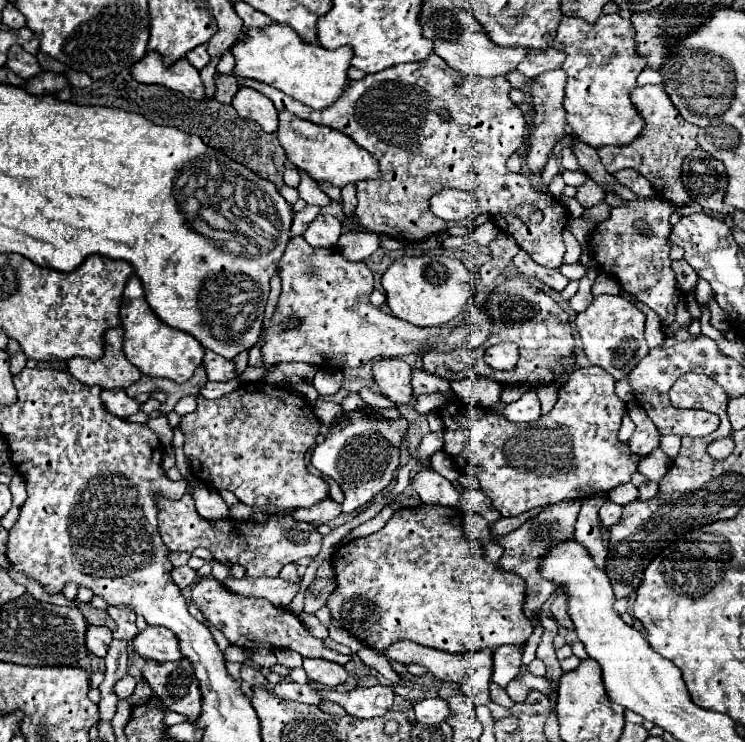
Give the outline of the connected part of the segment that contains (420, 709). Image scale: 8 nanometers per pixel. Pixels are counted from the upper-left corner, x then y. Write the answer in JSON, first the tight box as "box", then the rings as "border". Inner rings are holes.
{"box":[414,698,450,724],"border":[[[424,698],[414,704],[414,714],[420,724],[438,724],[450,716],[450,710],[442,698]]]}

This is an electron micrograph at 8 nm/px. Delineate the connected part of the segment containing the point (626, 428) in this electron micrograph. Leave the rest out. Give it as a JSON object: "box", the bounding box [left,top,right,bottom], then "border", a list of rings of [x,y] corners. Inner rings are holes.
{"box":[618,414,635,442],"border":[[[626,414],[622,419],[620,430],[618,431],[618,439],[622,442],[628,442],[634,430],[635,430],[635,424]]]}

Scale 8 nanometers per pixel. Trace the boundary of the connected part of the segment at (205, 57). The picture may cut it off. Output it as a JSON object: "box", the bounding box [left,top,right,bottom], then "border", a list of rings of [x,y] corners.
{"box":[186,44,210,70],"border":[[[200,44],[198,48],[194,48],[186,58],[192,62],[194,68],[202,70],[202,68],[210,62],[210,54],[208,54],[208,50],[206,50],[206,44]]]}

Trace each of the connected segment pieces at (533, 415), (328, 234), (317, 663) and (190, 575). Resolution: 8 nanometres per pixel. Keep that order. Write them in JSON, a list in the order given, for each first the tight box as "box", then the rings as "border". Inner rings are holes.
[{"box":[504,392,542,422],"border":[[[526,392],[522,394],[520,400],[512,402],[506,406],[504,416],[512,422],[534,422],[542,416],[540,412],[540,400],[536,396],[536,392]]]},{"box":[304,214,342,248],"border":[[[320,214],[310,228],[304,232],[304,240],[310,246],[320,246],[320,248],[334,248],[338,244],[342,232],[342,222],[330,214]]]},{"box":[304,658,348,688],"border":[[[304,658],[304,670],[310,676],[310,680],[324,684],[328,688],[334,688],[342,682],[346,682],[348,672],[342,664],[330,662],[330,660],[320,660],[320,658]]]},{"box":[172,566,196,588],"border":[[[180,566],[180,568],[174,568],[174,570],[172,570],[172,578],[174,578],[174,582],[176,582],[180,588],[186,588],[186,586],[190,586],[190,584],[194,582],[196,570],[192,570],[190,566]]]}]

